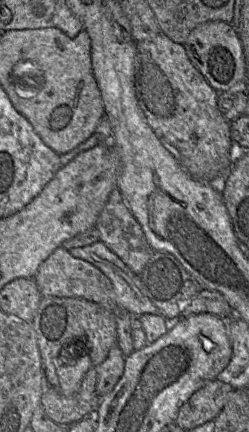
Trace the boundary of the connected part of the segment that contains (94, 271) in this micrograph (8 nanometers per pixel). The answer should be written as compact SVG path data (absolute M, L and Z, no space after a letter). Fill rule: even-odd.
M62 246L43 261L33 277L43 297L83 298L113 312L117 307L110 280L91 263L73 257Z

